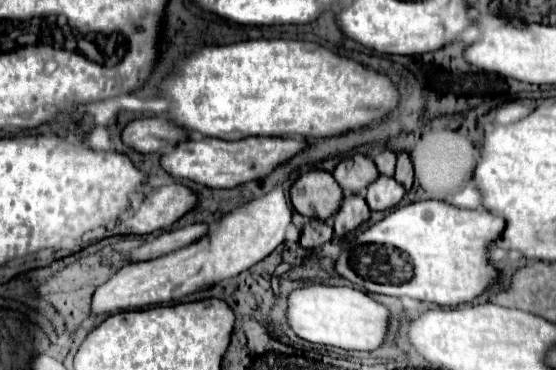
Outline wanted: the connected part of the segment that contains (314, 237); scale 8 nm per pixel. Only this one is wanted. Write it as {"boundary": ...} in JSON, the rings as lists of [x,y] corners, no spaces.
{"boundary":[[[310,219],[306,221],[306,225],[302,227],[302,237],[300,237],[300,245],[304,249],[316,249],[322,243],[332,239],[332,227],[326,221],[320,219]]]}

